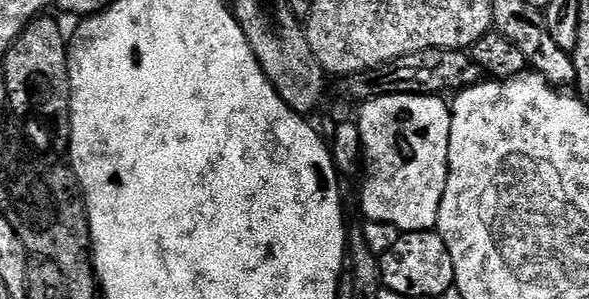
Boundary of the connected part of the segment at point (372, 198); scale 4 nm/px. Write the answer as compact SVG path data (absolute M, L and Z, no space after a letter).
M387 94L381 98L370 98L359 107L358 125L364 174L360 210L367 221L390 224L402 232L436 230L442 196L446 192L450 156L452 111L449 103L444 101L443 97L431 94Z

